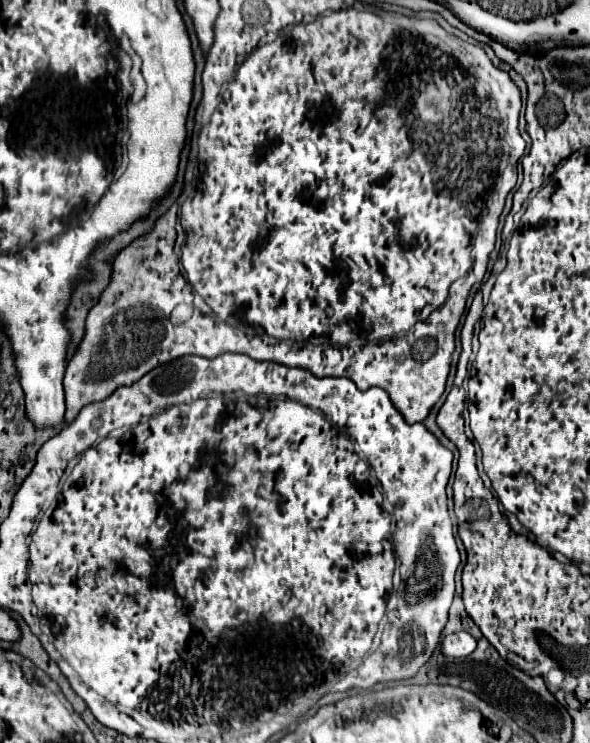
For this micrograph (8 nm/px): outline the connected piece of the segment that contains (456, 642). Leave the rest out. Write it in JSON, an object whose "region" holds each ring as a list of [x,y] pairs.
{"region":[[[455,632],[443,640],[443,654],[451,658],[469,656],[477,648],[477,640],[469,632]]]}

